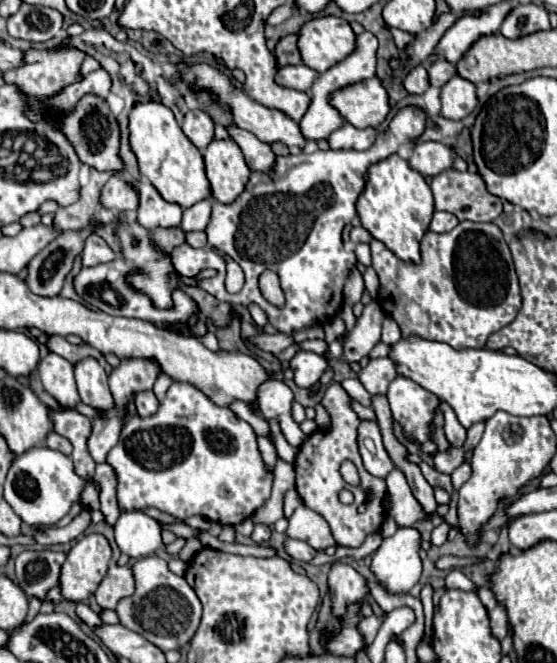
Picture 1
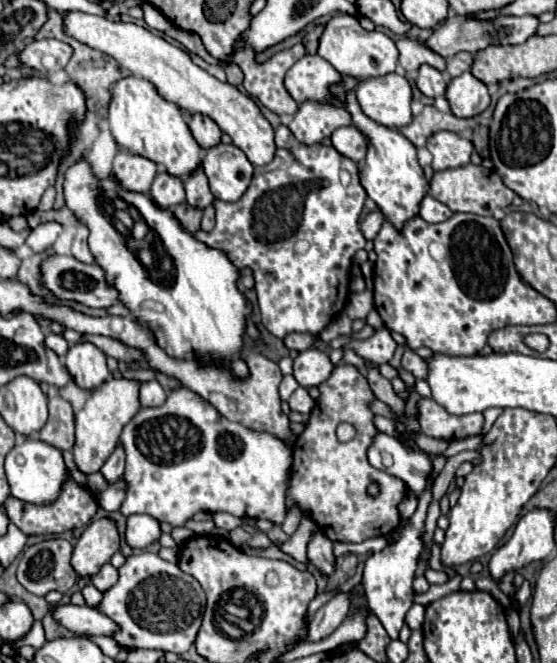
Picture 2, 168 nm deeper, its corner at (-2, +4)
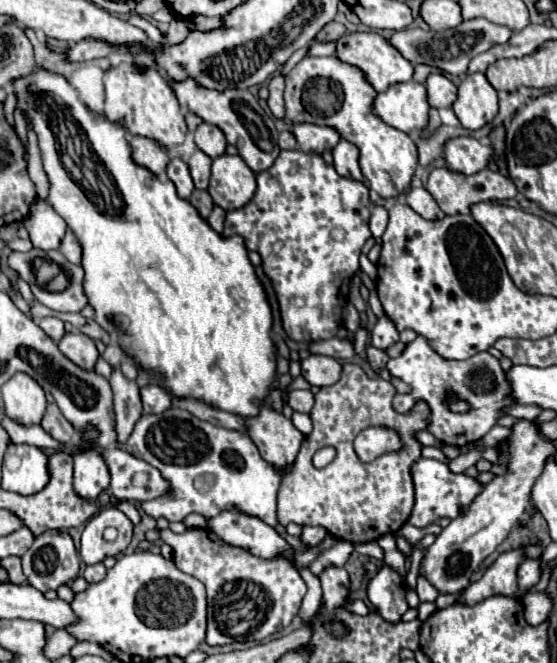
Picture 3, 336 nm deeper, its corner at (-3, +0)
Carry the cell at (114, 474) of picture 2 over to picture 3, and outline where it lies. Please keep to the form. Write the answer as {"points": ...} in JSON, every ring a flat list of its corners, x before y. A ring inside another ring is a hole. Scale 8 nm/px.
{"points":[[116,368,110,376,110,386,114,390,114,430,118,436,118,446,124,446,130,438,134,424,142,414,140,404,140,388,134,380,126,380,122,372]]}

